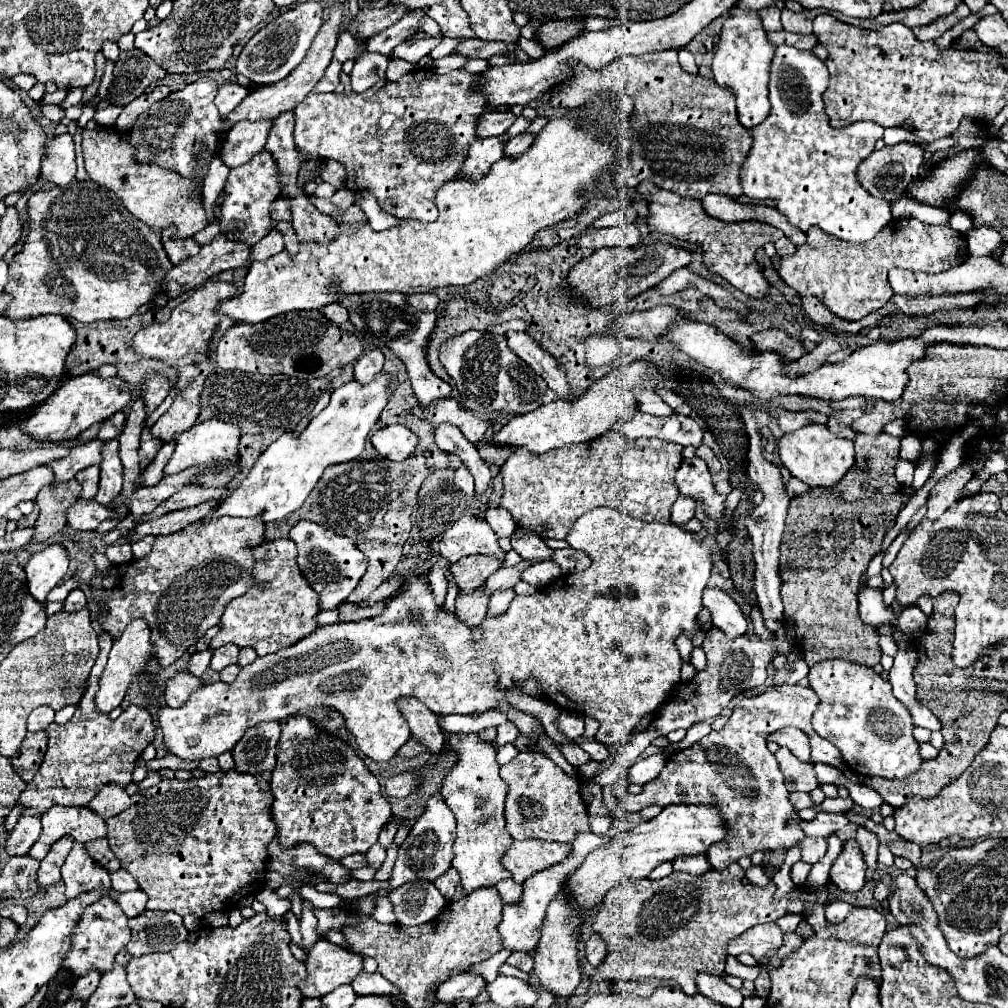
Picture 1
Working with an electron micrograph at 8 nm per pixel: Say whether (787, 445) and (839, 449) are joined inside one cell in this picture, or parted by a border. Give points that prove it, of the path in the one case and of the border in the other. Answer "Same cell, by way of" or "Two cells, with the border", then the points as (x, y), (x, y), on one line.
Same cell, by way of (817, 449)

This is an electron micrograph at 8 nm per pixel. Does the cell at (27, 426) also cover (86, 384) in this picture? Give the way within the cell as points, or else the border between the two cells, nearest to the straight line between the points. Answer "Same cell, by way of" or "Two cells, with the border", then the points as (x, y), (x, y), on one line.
Same cell, by way of (57, 408)

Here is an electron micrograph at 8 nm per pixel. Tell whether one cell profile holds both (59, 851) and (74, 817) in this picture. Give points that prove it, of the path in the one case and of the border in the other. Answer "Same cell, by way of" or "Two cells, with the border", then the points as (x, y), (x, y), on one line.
Two cells, with the border (40, 861), (42, 861), (48, 855), (48, 852), (50, 851), (52, 844), (60, 840), (62, 836), (72, 836), (72, 838), (74, 838), (75, 841)

